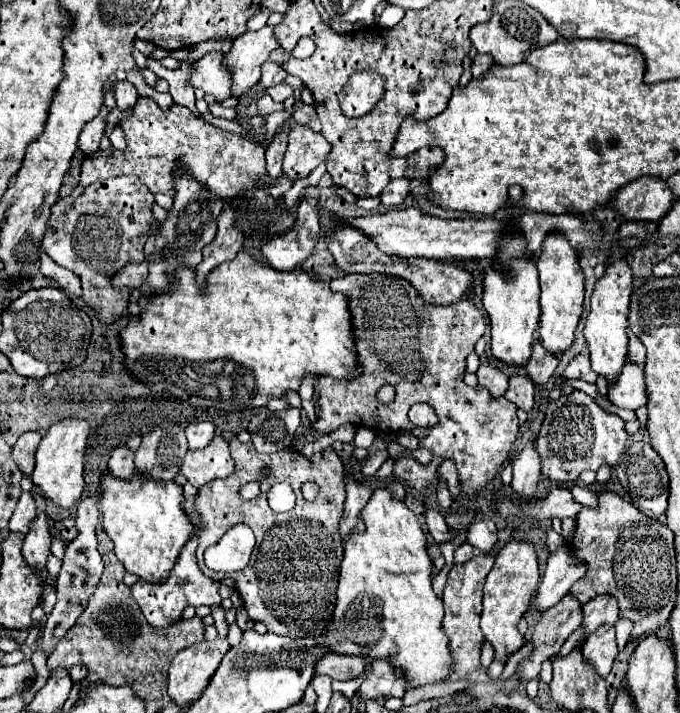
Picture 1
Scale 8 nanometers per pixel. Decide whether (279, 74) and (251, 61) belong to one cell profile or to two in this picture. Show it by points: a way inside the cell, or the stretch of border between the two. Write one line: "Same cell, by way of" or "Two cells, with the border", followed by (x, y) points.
Two cells, with the border (256, 88), (256, 85), (261, 78), (261, 67), (264, 65), (264, 62), (267, 62), (270, 59)

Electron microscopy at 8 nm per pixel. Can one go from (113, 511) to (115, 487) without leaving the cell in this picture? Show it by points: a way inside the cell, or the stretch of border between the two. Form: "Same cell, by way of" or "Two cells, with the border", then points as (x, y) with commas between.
Same cell, by way of (111, 504)

